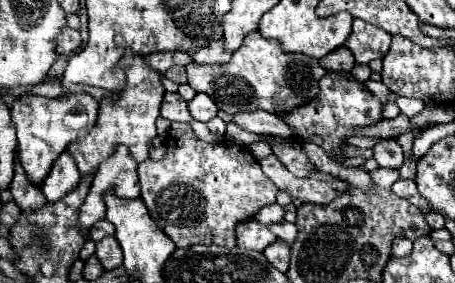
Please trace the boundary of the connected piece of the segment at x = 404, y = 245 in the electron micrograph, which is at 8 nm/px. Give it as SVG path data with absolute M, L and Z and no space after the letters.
M394 240L394 244L392 244L392 256L404 258L410 252L412 252L412 242L410 240Z

